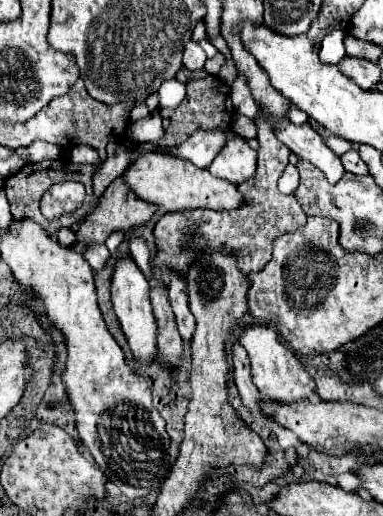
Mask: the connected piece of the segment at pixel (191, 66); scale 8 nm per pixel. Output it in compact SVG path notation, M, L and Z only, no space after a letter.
M194 44L194 45L197 45L197 49L196 46L194 46L195 47L195 49L193 50L194 53L191 54L191 50L190 50L190 54L183 55L183 59L182 59L183 66L192 72L195 70L203 69L205 62L207 60L207 56L205 52L203 53L201 47L198 44Z

